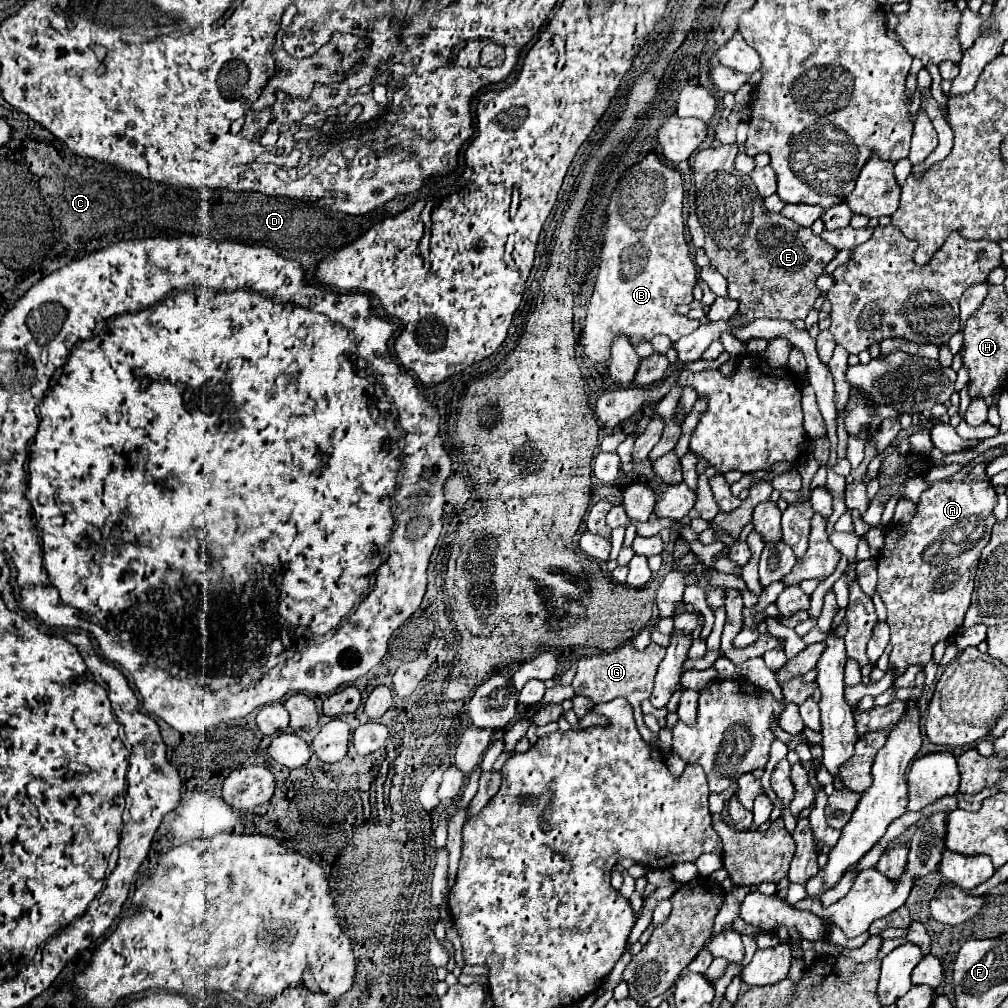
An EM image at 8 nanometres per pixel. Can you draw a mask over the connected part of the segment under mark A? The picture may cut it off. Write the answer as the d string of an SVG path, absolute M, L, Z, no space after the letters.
M940 480L940 482L932 484L928 490L922 492L920 502L916 504L916 514L914 514L914 518L908 524L900 524L900 526L894 524L894 526L890 526L886 530L886 542L884 542L884 548L880 550L880 556L878 556L878 588L876 588L876 592L880 594L882 602L886 604L886 610L888 610L890 644L892 644L890 668L894 668L896 678L902 676L910 664L928 664L930 658L932 658L934 644L940 642L940 640L952 638L954 634L958 634L962 630L962 620L964 620L964 614L966 614L966 610L970 606L970 594L972 594L972 586L974 586L974 572L976 572L976 566L978 566L978 560L980 560L980 552L990 542L990 530L992 530L992 526L996 522L996 516L992 514L994 506L996 506L996 490L986 480L974 480L974 482L948 482L948 480Z

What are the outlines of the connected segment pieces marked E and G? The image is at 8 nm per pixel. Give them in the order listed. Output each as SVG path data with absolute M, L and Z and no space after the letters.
M726 144L718 148L700 150L694 158L694 180L696 180L696 214L702 220L706 232L704 252L710 258L712 266L728 278L728 296L740 302L740 312L730 320L734 328L748 326L756 318L772 320L798 320L806 318L812 310L820 290L816 280L820 278L824 266L836 256L836 250L830 248L820 236L814 236L810 228L802 228L796 222L784 218L782 214L768 212L762 196L754 188L754 182L748 174L740 174L734 168L734 158L738 154L736 144Z
M632 642L616 648L614 652L602 652L602 654L596 654L596 656L588 656L588 658L582 658L578 660L578 672L572 682L572 687L576 695L582 695L586 698L590 698L594 704L602 704L602 702L610 702L614 700L616 696L622 696L630 702L632 710L634 710L634 720L642 738L652 744L652 746L658 746L658 736L644 724L642 720L642 710L640 710L640 702L650 698L652 694L652 688L654 688L654 676L656 676L656 670L660 666L660 662L664 660L664 654L666 650L658 644L650 644L646 646L644 650L636 650Z

